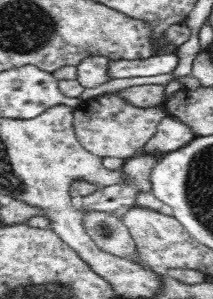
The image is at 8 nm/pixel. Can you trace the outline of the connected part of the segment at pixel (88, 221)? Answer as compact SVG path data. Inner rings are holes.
M84 211L82 216L88 235L104 253L144 265L136 254L136 242L120 216L100 211Z

